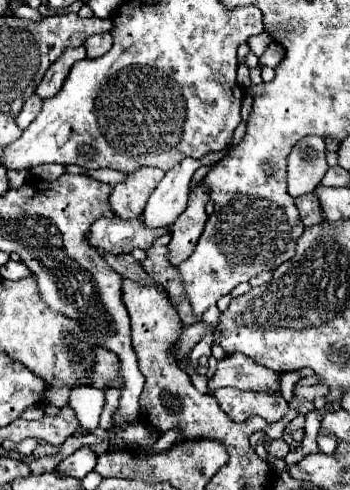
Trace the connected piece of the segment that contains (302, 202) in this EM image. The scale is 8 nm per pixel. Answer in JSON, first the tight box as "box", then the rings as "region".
{"box":[296,191,324,227],"region":[[[314,191],[298,197],[296,199],[296,207],[300,211],[300,219],[302,219],[304,227],[310,227],[310,225],[316,225],[316,223],[324,221],[324,213],[322,213],[320,201],[318,201]]]}

